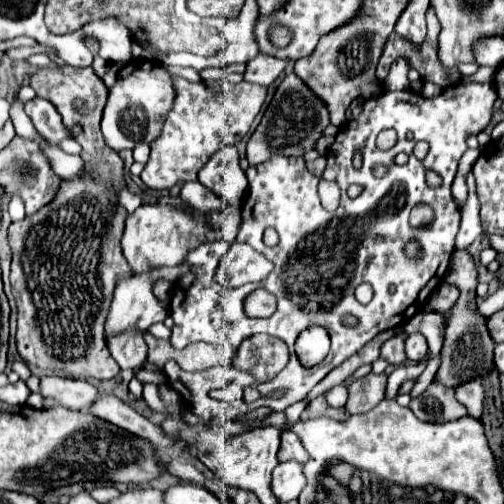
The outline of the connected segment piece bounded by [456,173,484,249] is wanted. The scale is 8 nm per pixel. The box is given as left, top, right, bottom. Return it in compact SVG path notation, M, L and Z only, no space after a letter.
M472 173L467 176L466 185L470 195L466 201L466 209L462 213L460 231L456 237L456 249L466 249L478 235L484 235L484 231L480 227L480 219L478 219L478 199L476 199L476 191L474 191L476 182Z

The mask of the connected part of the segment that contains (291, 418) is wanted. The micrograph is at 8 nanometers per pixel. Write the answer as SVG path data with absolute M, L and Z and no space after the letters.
M300 401L300 403L294 403L294 405L290 405L290 407L286 409L286 417L288 417L288 423L290 423L290 425L300 419L300 413L306 409L306 405L308 405L308 401Z

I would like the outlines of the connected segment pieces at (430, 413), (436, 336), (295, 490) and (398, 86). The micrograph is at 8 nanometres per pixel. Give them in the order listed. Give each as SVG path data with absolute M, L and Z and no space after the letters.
M434 381L420 397L412 399L410 409L420 421L430 421L430 423L452 421L466 413L466 409L456 401L454 389L438 381Z
M418 313L408 323L404 323L404 329L416 329L426 339L430 339L430 357L438 355L444 343L444 329L446 329L446 315L428 315Z
M286 461L278 463L276 469L272 471L272 481L270 489L278 503L288 503L300 495L300 491L306 485L306 477L302 473L302 465L296 461Z
M404 59L396 61L390 69L390 75L386 77L386 83L384 83L384 89L386 91L402 91L406 89L406 83L408 83L408 63Z

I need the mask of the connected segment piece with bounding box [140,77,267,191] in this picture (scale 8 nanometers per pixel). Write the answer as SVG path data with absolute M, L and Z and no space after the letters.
M180 77L172 79L176 85L174 107L166 117L160 137L150 143L148 163L140 173L140 179L156 191L170 189L176 183L196 181L198 171L222 145L234 145L250 131L250 125L267 96L267 87L248 81L230 85L226 79L198 83Z

